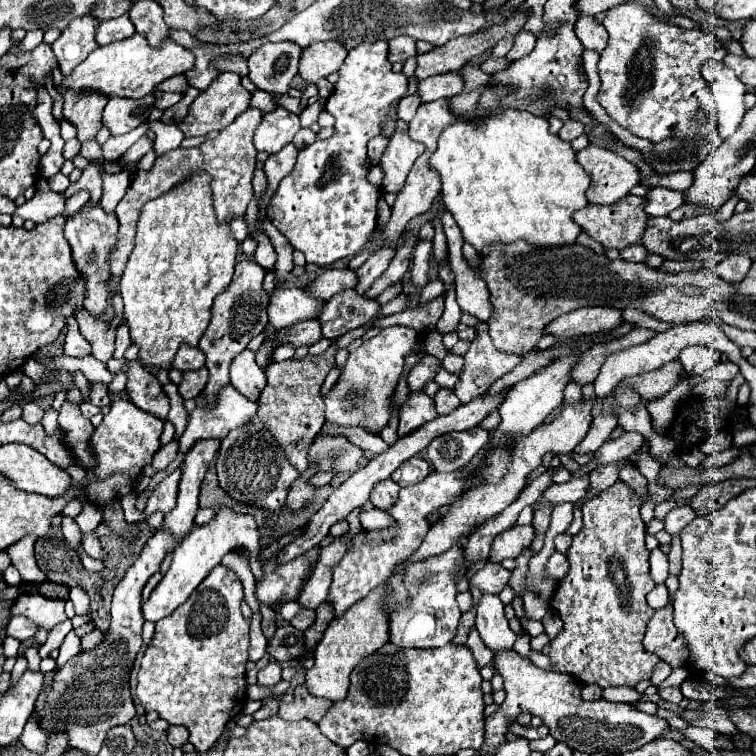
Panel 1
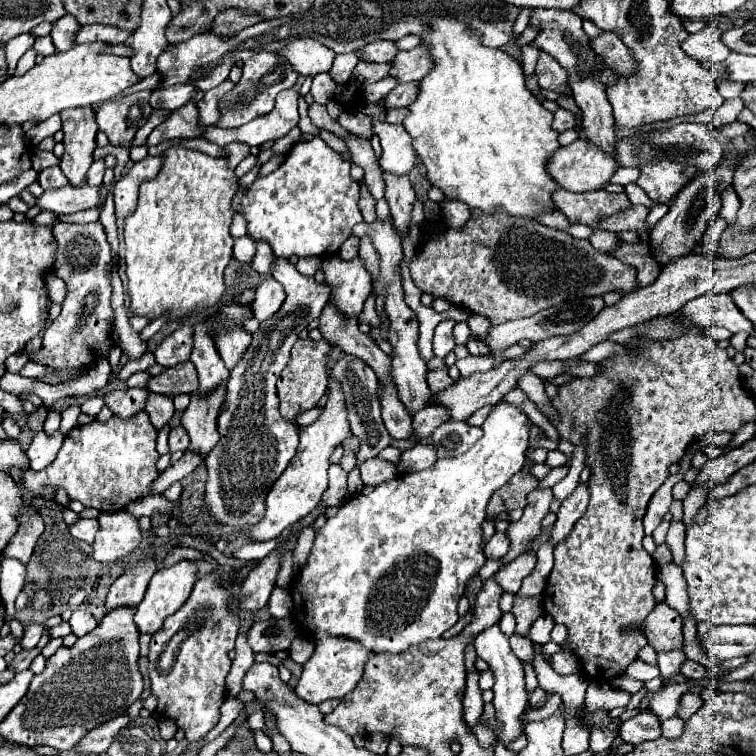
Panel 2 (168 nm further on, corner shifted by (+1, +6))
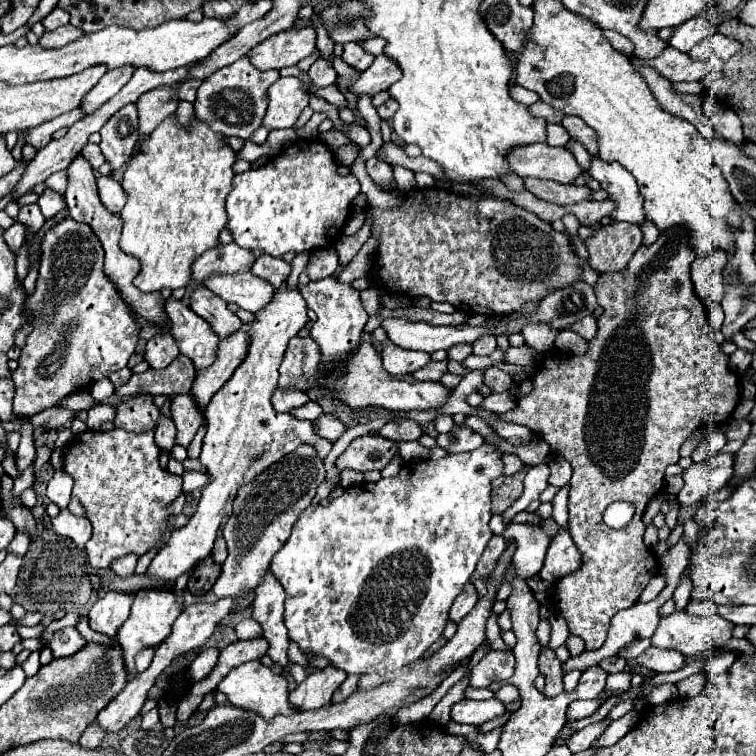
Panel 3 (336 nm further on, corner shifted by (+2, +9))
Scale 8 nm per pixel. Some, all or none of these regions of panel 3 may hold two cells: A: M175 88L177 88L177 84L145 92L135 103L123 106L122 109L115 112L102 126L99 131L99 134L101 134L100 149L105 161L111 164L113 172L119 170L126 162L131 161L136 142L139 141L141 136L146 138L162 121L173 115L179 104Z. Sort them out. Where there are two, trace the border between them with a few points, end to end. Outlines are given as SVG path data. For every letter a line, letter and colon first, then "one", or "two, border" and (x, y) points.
A: two, border (135, 103), (138, 120), (140, 136)

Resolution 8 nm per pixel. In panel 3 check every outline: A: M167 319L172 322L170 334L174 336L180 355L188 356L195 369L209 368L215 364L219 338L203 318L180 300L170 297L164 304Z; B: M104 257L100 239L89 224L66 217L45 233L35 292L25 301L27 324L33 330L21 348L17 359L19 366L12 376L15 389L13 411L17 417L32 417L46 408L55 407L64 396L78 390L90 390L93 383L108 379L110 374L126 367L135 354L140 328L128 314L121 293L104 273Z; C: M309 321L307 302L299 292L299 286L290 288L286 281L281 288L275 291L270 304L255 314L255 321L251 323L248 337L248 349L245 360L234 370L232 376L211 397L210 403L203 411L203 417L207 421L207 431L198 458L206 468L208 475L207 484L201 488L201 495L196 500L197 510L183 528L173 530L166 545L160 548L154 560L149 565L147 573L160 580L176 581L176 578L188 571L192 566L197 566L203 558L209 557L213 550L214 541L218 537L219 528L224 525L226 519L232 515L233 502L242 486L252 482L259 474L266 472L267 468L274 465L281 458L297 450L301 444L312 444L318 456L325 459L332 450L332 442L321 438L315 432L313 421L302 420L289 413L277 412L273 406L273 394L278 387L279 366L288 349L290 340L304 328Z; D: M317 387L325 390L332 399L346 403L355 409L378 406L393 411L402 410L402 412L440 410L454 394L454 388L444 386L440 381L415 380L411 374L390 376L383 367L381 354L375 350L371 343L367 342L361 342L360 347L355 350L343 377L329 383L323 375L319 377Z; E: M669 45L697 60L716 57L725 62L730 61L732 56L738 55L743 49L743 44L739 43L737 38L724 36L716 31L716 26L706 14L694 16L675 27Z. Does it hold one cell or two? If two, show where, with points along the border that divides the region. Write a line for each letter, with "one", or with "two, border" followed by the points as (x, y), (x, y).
A: one
B: one
C: one
D: one
E: two, border (715, 29), (710, 35), (696, 43), (686, 52)

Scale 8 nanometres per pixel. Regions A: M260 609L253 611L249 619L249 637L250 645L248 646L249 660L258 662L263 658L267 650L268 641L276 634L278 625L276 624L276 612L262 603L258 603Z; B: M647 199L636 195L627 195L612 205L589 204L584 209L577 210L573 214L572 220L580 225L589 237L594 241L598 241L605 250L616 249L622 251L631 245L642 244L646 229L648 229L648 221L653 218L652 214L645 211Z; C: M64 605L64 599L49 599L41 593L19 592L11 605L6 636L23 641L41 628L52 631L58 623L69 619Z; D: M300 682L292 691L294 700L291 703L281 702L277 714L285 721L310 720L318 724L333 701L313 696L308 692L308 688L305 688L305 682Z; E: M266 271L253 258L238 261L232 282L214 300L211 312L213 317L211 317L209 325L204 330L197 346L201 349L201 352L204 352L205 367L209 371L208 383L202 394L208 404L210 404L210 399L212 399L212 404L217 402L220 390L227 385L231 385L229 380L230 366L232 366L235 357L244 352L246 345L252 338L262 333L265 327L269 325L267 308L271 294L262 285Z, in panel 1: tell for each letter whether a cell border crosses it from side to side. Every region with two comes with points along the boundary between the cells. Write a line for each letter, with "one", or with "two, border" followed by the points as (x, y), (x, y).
A: two, border (259, 609), (261, 615), (260, 628), (267, 641)
B: one
C: two, border (10, 617), (21, 614), (41, 627)
D: one
E: one

